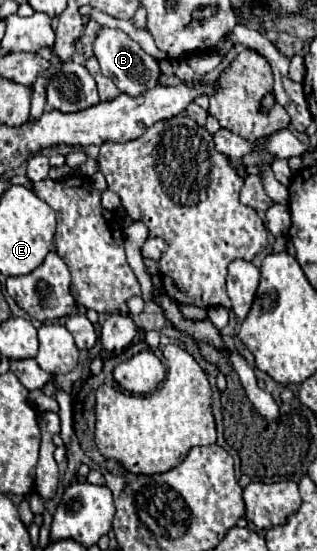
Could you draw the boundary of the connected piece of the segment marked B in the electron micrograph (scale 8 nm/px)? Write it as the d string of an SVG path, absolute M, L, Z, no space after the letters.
M111 28L99 30L99 34L93 42L93 52L101 64L101 72L107 78L111 78L121 92L125 92L129 96L141 96L143 92L155 88L159 84L159 76L161 76L159 62L153 56L145 54L145 50L121 30L111 30Z

